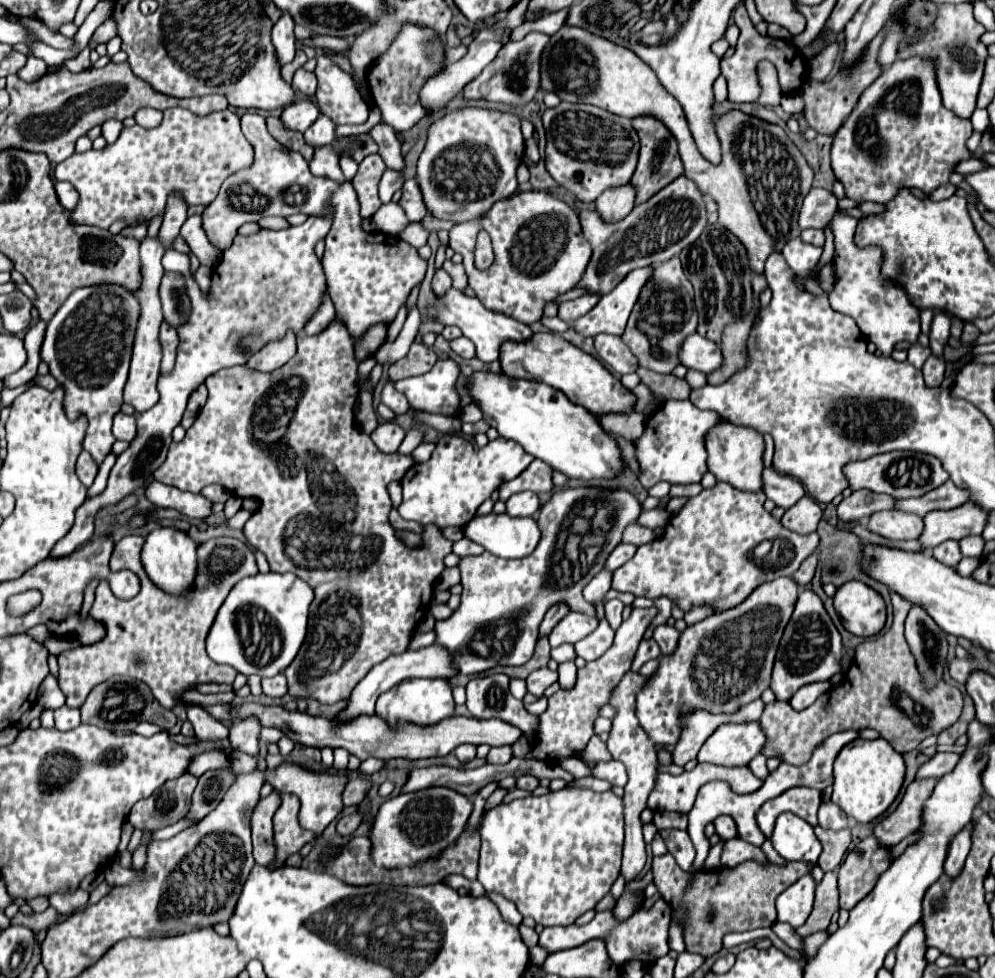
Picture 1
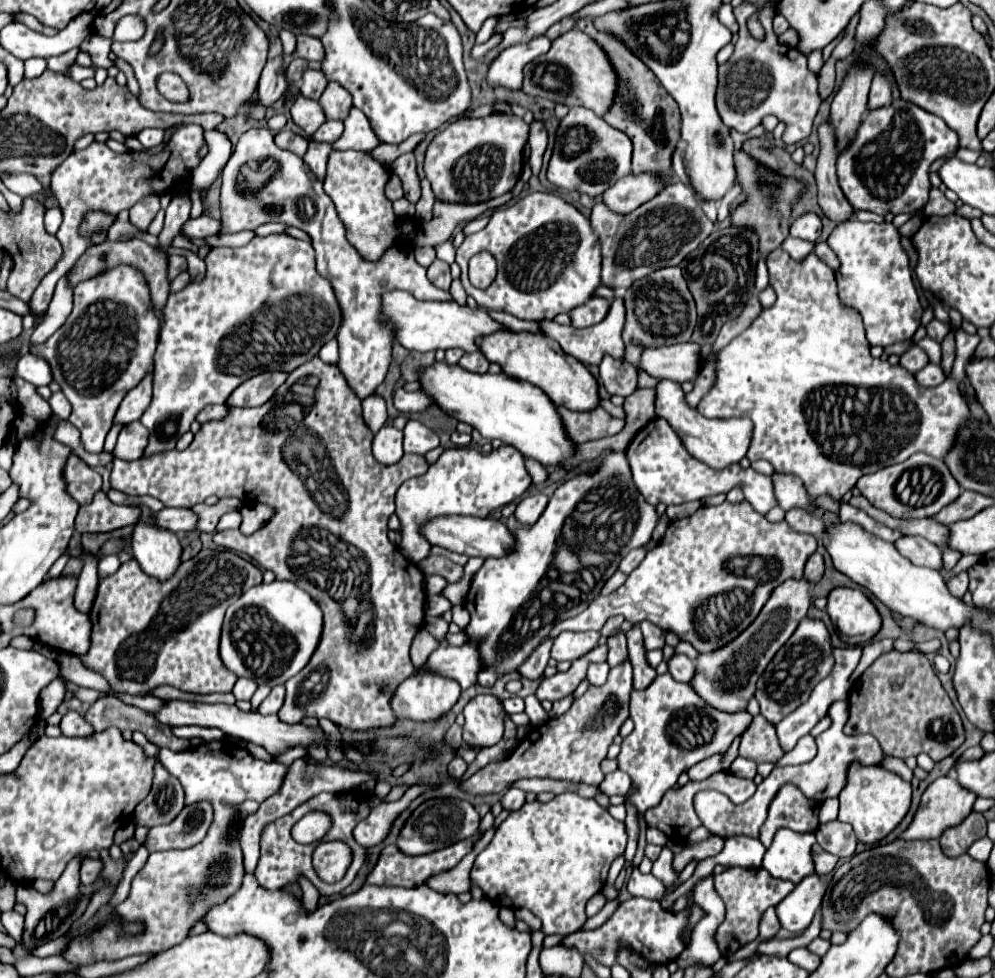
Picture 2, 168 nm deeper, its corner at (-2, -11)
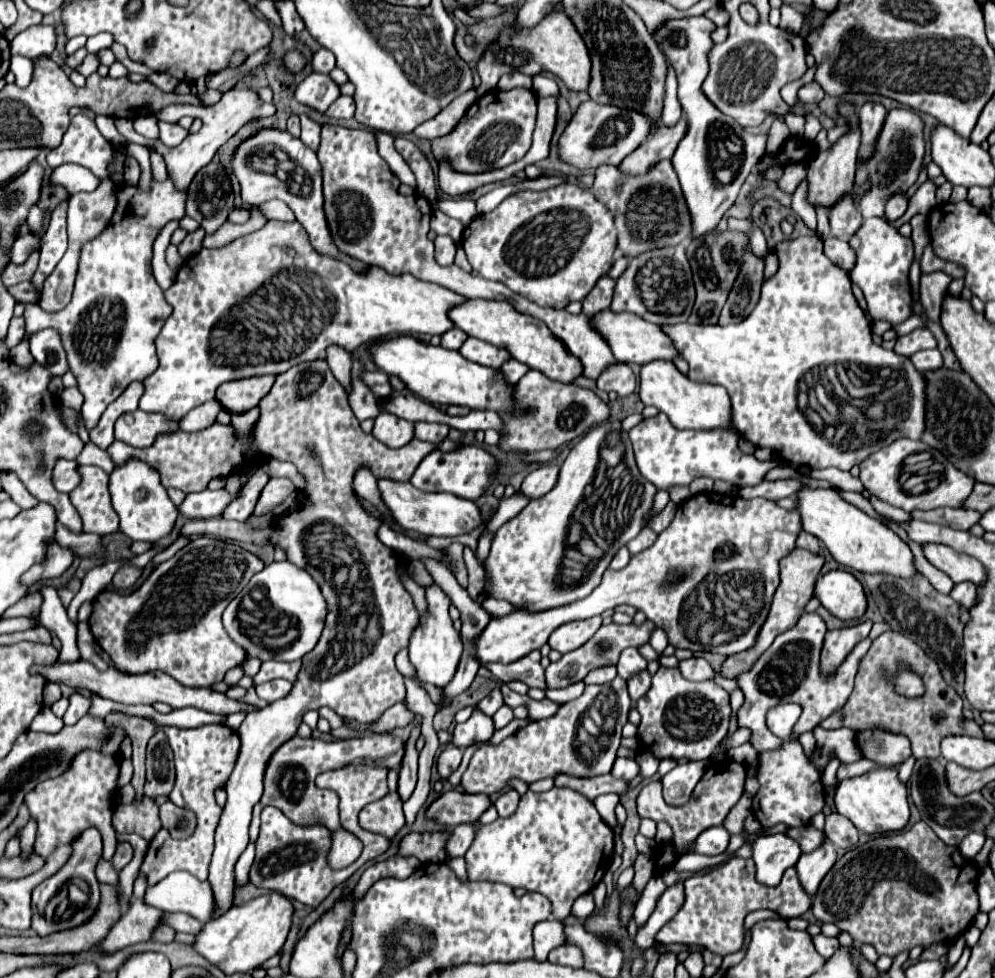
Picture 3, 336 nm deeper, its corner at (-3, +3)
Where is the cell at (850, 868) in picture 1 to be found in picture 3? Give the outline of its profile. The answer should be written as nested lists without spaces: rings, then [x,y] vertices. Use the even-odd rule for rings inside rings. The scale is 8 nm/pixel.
[[[919,821],[907,831],[875,837],[839,857],[821,881],[819,891],[813,897],[811,911],[819,921],[837,925],[839,929],[847,931],[857,943],[869,943],[877,949],[879,955],[887,955],[893,959],[913,947],[929,949],[931,945],[941,943],[945,943],[947,947],[953,945],[971,927],[975,915],[979,913],[977,877],[977,863],[975,867],[971,861],[967,863],[957,847],[945,845],[925,821]]]

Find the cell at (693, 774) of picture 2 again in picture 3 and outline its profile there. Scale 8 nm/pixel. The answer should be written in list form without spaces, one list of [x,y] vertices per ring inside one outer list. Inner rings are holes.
[[[689,761],[685,765],[677,765],[673,771],[669,771],[663,781],[663,795],[665,801],[671,805],[685,805],[691,799],[691,793],[697,785],[697,781],[707,771],[709,761]]]

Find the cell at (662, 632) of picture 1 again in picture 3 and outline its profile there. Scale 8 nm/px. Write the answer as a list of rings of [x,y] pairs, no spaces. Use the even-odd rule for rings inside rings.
[[[691,657],[691,659],[683,659],[679,661],[679,671],[685,679],[689,681],[703,681],[703,679],[711,679],[713,677],[713,669],[711,665],[703,659],[703,657]]]

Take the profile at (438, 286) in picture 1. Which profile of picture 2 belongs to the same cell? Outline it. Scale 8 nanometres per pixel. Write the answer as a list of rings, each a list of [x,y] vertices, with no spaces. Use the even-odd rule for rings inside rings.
[[[434,259],[434,263],[428,267],[428,279],[440,287],[440,289],[450,289],[450,283],[452,283],[452,277],[450,277],[450,265],[440,261],[440,259]]]

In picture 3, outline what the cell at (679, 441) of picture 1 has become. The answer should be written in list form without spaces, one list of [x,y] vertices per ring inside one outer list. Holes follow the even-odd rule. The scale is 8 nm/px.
[[[657,413],[651,419],[643,419],[629,431],[633,443],[637,467],[641,475],[657,489],[669,489],[675,485],[691,485],[697,477],[711,477],[733,483],[737,487],[755,487],[775,467],[775,461],[759,461],[755,455],[745,455],[737,447],[737,433],[715,431],[679,431],[671,425],[665,413]]]

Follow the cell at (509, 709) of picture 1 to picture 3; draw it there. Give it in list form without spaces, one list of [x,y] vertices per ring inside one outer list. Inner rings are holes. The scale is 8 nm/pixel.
[[[475,707],[473,715],[471,715],[467,721],[455,725],[455,731],[453,731],[453,743],[455,743],[457,747],[465,749],[465,747],[469,747],[469,745],[473,745],[473,743],[491,739],[493,733],[495,733],[493,717],[485,715],[479,707]]]

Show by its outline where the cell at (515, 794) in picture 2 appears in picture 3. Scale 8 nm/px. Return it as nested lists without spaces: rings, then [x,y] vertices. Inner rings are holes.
[[[509,789],[509,791],[503,791],[493,805],[497,807],[497,811],[499,811],[501,817],[507,817],[507,815],[515,813],[517,803],[519,803],[519,793],[515,789]]]

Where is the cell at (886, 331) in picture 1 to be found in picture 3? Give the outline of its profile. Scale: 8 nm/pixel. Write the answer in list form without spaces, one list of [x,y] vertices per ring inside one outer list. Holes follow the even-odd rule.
[[[883,217],[865,219],[863,225],[849,237],[849,245],[855,251],[855,267],[851,269],[851,281],[863,291],[867,301],[867,311],[873,321],[887,321],[893,327],[903,323],[913,315],[909,269],[913,263],[913,241],[903,237],[897,227],[893,227]]]

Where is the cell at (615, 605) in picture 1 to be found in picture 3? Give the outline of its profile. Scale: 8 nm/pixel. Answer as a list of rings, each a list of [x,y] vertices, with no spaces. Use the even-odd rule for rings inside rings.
[[[623,649],[621,655],[619,655],[619,661],[617,661],[617,673],[623,677],[623,679],[629,679],[633,673],[641,671],[647,667],[647,661],[639,655],[637,649]]]

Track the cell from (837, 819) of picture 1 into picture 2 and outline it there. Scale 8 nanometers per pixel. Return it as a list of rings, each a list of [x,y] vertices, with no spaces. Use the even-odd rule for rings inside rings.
[[[830,821],[830,823],[820,825],[816,831],[816,839],[824,847],[824,851],[842,859],[852,857],[858,843],[852,827],[840,821]]]

